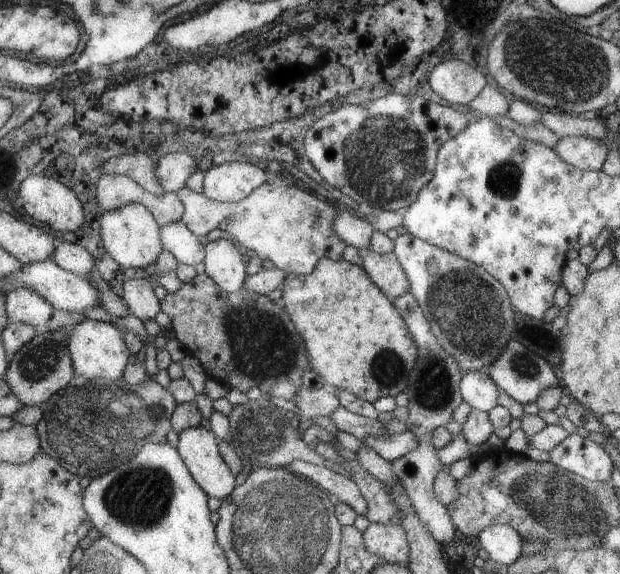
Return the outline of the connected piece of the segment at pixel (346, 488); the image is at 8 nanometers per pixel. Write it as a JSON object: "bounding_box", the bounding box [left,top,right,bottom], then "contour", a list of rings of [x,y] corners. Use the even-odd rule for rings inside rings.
{"bounding_box":[287,460,367,515],"contour":[[[294,460],[287,468],[291,474],[315,484],[326,493],[336,496],[340,503],[348,504],[356,515],[364,515],[367,510],[363,495],[350,478],[344,478],[322,466]]]}

